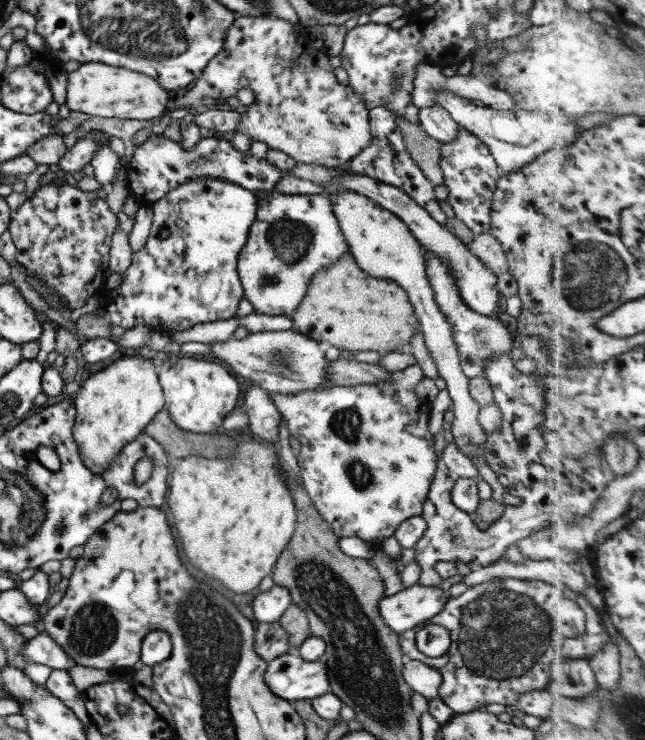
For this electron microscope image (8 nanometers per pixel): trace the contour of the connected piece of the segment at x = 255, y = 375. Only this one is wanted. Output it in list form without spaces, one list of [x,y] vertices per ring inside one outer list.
[[[287,329],[275,332],[249,332],[244,338],[239,340],[230,336],[224,342],[209,343],[211,345],[213,356],[216,359],[223,360],[231,370],[242,376],[246,381],[251,382],[259,388],[269,393],[295,394],[309,389],[317,389],[331,386],[329,378],[325,376],[325,365],[327,360],[324,356],[324,346],[322,343],[315,341],[295,329]]]

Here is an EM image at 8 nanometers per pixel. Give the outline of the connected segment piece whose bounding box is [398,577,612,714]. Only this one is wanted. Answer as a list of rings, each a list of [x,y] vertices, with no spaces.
[[[491,578],[485,582],[467,587],[463,594],[450,597],[443,603],[443,609],[426,624],[437,624],[449,631],[449,648],[439,658],[429,658],[415,648],[417,628],[410,628],[398,634],[398,644],[405,659],[417,660],[437,668],[441,684],[437,692],[440,699],[453,713],[463,714],[483,709],[489,704],[516,705],[519,695],[544,690],[548,684],[548,673],[552,661],[567,657],[585,659],[597,656],[612,636],[604,625],[602,615],[580,593],[566,584],[549,584],[537,579]]]

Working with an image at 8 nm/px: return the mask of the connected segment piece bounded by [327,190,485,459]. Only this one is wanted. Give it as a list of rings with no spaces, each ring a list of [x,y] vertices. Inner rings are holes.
[[[346,190],[337,192],[337,194],[329,194],[327,198],[331,201],[333,215],[339,222],[339,229],[345,236],[345,242],[357,266],[373,278],[393,280],[407,292],[407,298],[413,307],[421,334],[423,334],[425,347],[433,359],[439,378],[445,381],[445,389],[451,400],[450,410],[453,413],[450,432],[457,450],[463,452],[469,459],[471,456],[481,456],[483,444],[485,444],[485,432],[477,424],[477,414],[480,408],[469,395],[468,378],[463,375],[459,367],[457,348],[451,337],[451,324],[439,311],[433,299],[433,290],[425,275],[425,251],[399,218],[373,203],[369,198]],[[463,435],[469,437],[469,442],[462,439]]]

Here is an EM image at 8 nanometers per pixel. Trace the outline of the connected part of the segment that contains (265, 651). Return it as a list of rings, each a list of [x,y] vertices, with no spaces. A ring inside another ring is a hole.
[[[259,622],[253,638],[255,654],[266,663],[282,654],[292,652],[292,647],[287,642],[287,632],[278,622]]]

